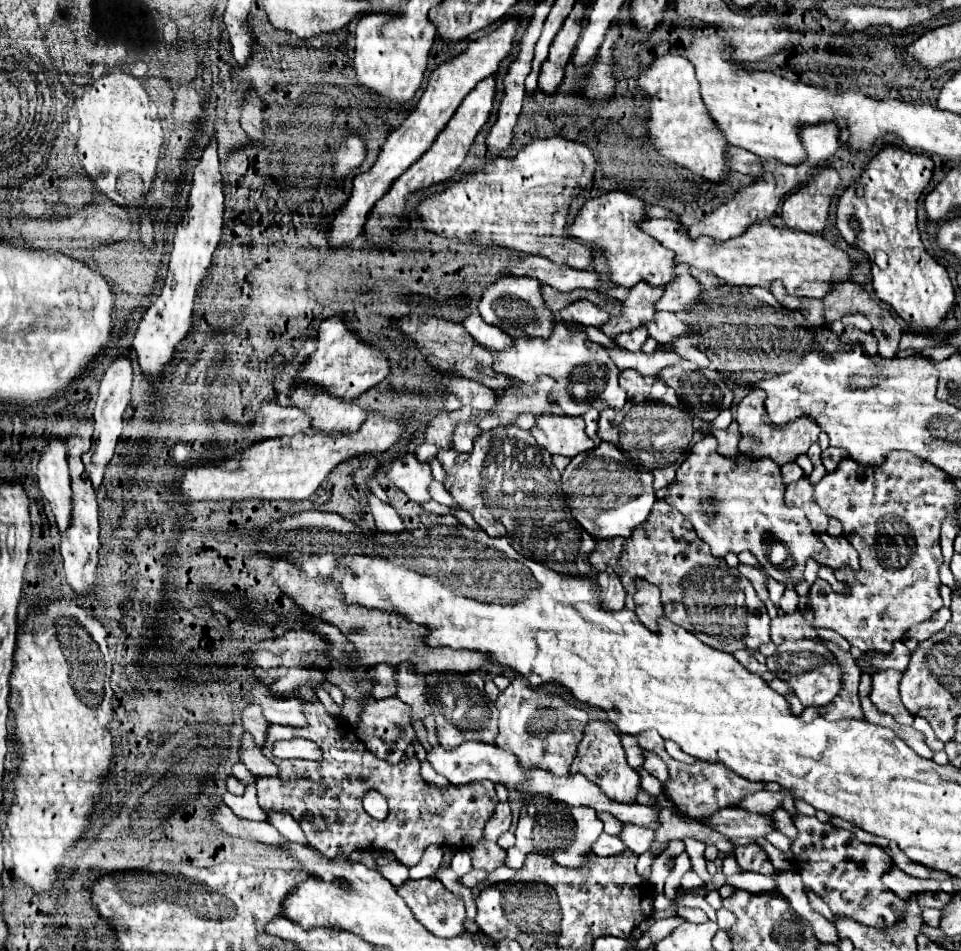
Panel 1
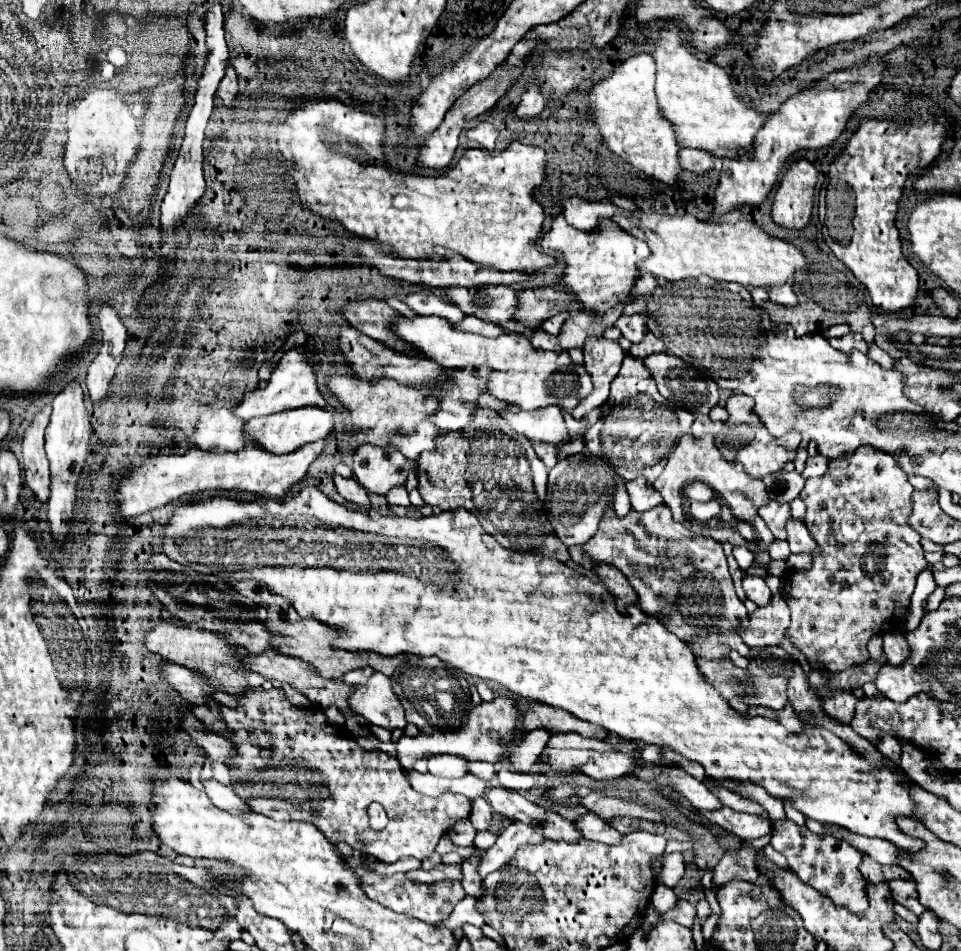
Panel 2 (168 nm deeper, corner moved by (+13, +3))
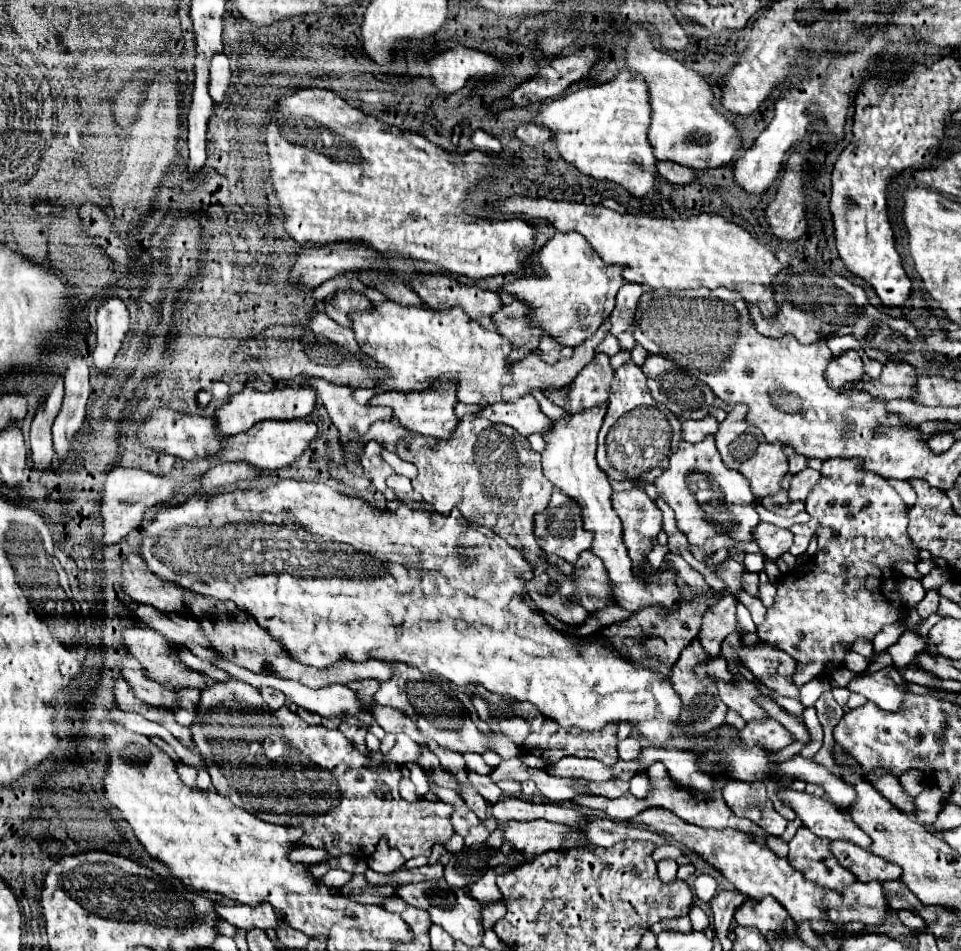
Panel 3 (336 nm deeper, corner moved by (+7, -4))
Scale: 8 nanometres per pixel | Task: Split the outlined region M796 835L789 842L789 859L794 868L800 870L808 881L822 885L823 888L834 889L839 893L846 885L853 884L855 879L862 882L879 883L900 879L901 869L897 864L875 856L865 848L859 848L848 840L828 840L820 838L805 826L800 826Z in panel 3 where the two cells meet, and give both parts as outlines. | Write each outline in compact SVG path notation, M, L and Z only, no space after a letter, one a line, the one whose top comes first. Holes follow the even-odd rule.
M804 825L795 834L789 842L789 859L806 880L839 893L846 885L854 883L855 877L838 863L830 851L831 840L816 836Z
M848 840L831 841L829 849L838 863L858 881L884 883L900 879L901 869L897 864L887 862Z

